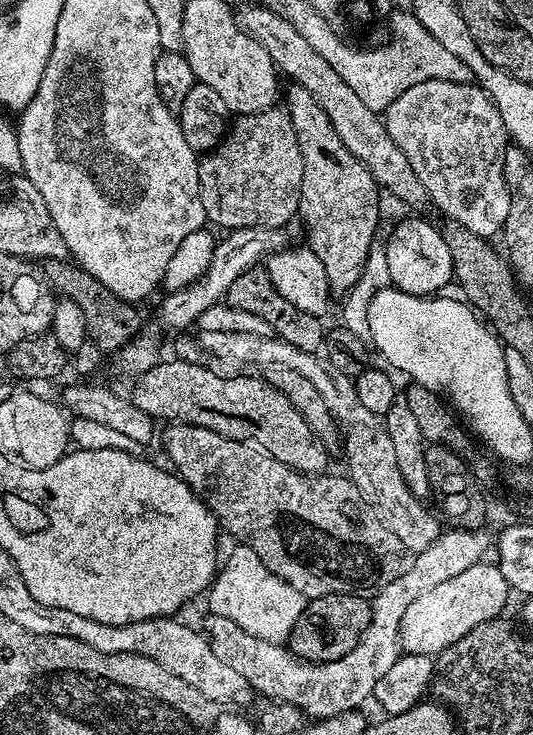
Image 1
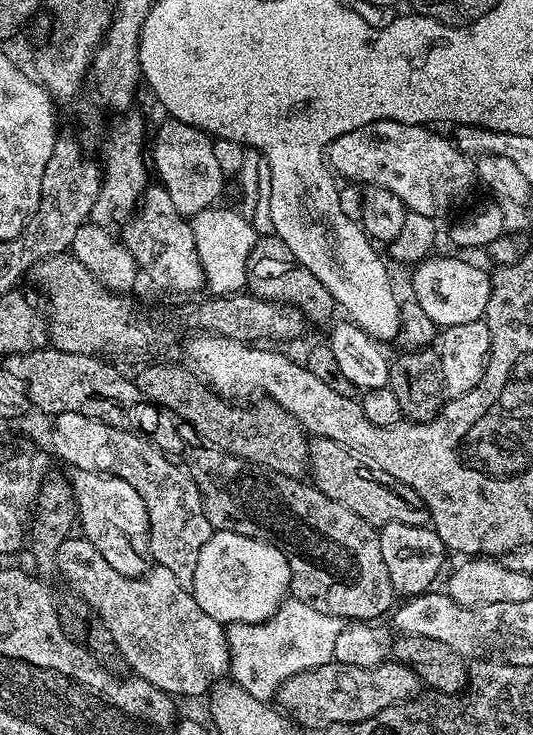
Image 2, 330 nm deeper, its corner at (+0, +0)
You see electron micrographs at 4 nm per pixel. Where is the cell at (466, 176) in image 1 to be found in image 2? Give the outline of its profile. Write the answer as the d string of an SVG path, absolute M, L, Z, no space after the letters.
M375 120L342 134L326 149L335 175L360 186L385 188L395 194L409 212L441 218L474 184L474 164L451 139L422 124Z

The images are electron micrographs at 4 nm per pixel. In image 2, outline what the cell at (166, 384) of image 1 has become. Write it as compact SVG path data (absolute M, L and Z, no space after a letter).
M324 436L309 439L308 462L314 487L326 494L326 498L342 502L346 510L354 510L354 514L358 514L358 518L368 524L383 526L390 522L406 522L406 526L425 526L429 523L430 513L422 498L410 498L409 493L402 490L401 485L394 480L377 478L358 457L338 442Z

